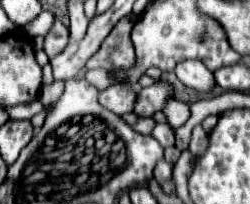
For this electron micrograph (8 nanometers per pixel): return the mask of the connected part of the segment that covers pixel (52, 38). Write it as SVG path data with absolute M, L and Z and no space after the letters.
M53 21L53 27L49 29L49 33L45 35L43 41L43 49L47 53L49 59L53 59L57 53L61 53L61 49L65 49L65 45L69 43L69 29L61 23L61 21Z

